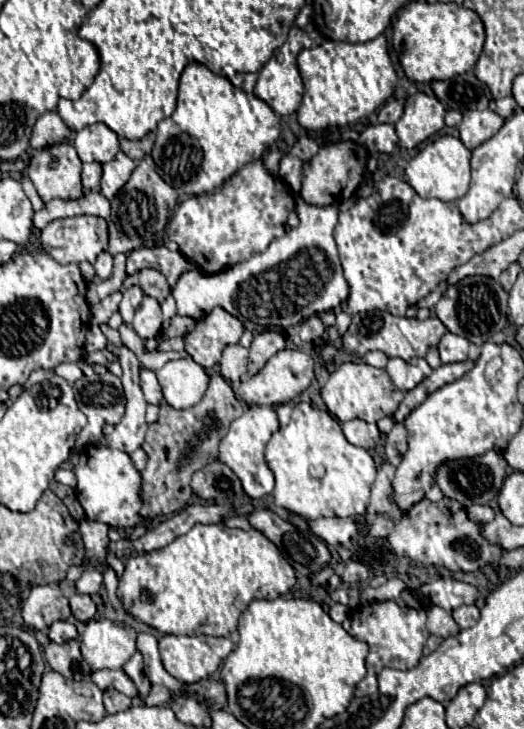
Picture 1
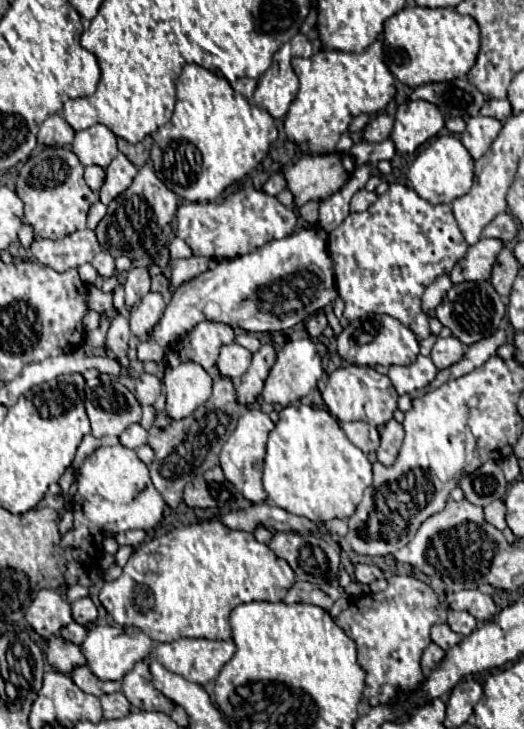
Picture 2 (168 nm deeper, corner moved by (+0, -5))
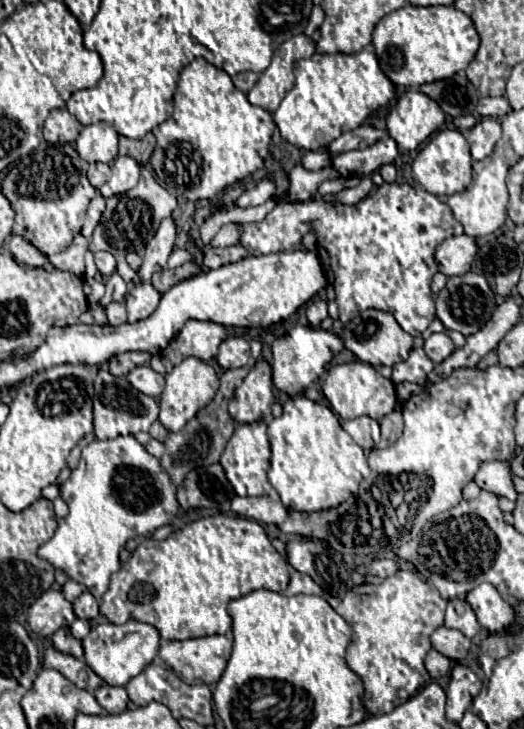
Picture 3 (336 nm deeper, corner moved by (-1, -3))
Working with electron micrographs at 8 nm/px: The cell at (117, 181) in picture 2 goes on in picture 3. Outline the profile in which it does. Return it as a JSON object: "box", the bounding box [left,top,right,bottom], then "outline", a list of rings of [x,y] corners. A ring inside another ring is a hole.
{"box":[100,156,140,198],"outline":[[[118,156],[118,158],[114,158],[114,162],[110,164],[110,170],[112,170],[112,176],[100,188],[100,192],[102,192],[104,198],[126,194],[128,190],[132,190],[139,182],[140,165],[134,158],[130,158],[130,156]]]}

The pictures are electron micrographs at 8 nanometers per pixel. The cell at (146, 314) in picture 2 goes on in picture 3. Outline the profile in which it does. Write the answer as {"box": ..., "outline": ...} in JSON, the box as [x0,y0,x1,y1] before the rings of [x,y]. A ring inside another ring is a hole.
{"box":[126,282,162,322],"outline":[[[138,282],[134,284],[134,288],[126,294],[126,308],[128,308],[128,322],[140,322],[144,318],[148,318],[160,302],[162,294],[158,290],[154,290],[152,284],[148,282]]]}

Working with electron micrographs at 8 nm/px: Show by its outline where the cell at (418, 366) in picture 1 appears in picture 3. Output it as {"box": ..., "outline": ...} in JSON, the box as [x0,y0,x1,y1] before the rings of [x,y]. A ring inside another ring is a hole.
{"box":[392,348,434,384],"outline":[[[412,348],[410,358],[394,366],[392,382],[394,384],[400,384],[400,382],[422,384],[432,370],[434,370],[434,362],[426,356],[426,352],[422,348]]]}

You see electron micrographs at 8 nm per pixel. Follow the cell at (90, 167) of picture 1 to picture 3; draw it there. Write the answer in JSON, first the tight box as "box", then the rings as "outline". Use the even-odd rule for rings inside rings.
{"box":[88,162,110,188],"outline":[[[102,162],[90,164],[90,168],[88,168],[88,180],[92,182],[94,188],[100,188],[108,180],[108,176],[110,176],[108,164],[102,164]]]}

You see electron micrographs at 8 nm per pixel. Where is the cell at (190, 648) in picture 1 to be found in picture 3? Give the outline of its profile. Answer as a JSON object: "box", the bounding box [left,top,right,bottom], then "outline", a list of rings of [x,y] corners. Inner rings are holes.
{"box":[158,636,232,684],"outline":[[[204,636],[190,640],[161,640],[158,656],[178,674],[186,684],[214,684],[222,676],[232,652],[232,640],[228,636]]]}

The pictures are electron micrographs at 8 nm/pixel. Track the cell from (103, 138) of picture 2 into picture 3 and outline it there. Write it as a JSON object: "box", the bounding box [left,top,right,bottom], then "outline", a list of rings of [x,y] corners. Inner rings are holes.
{"box":[76,122,118,162],"outline":[[[106,122],[84,126],[76,150],[86,162],[112,162],[118,156],[118,132]]]}

